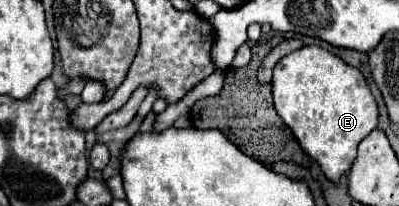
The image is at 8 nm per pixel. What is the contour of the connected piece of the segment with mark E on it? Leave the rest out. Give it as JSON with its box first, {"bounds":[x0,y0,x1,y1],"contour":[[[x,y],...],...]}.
{"bounds":[272,46,378,182],"contour":[[[304,46],[284,56],[274,66],[272,94],[278,116],[332,182],[350,170],[358,144],[378,124],[378,106],[362,72],[320,46]]]}

